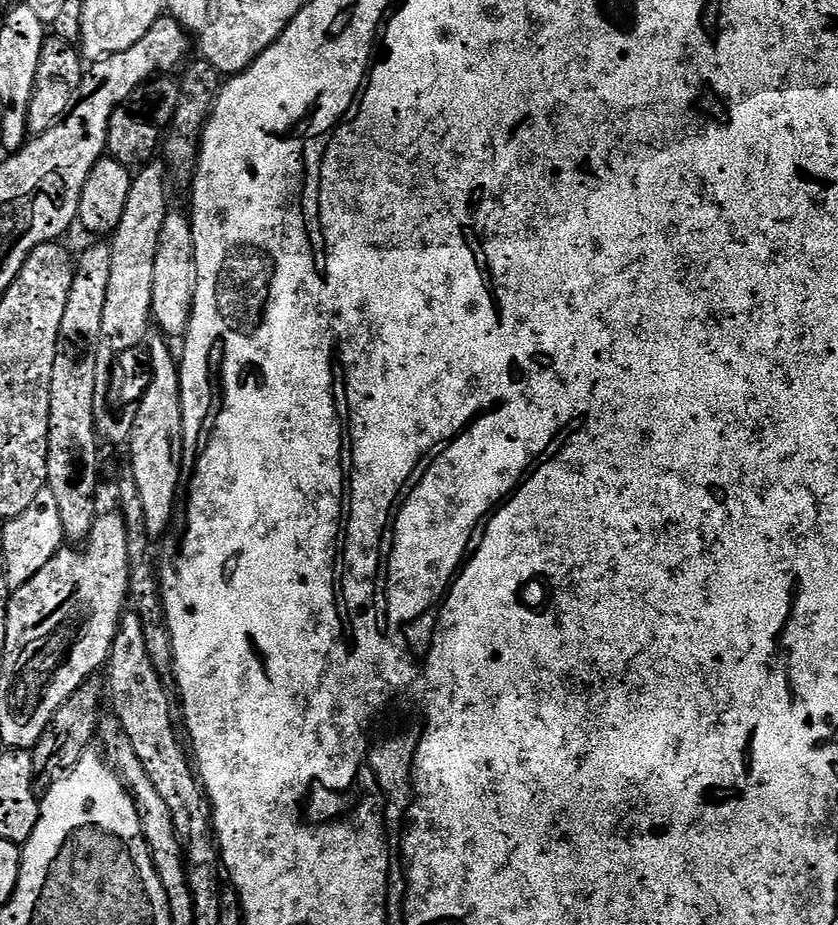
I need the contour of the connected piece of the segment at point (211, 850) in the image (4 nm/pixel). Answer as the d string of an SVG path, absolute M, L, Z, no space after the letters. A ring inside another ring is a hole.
M135 610L125 611L120 620L120 629L112 643L112 655L106 665L107 672L106 686L110 691L111 711L122 722L124 732L130 734L134 754L138 754L142 766L146 766L146 774L150 774L154 790L158 790L166 806L170 806L170 818L174 818L174 826L182 837L188 864L222 868L212 827L212 803L208 801L204 785L194 771L185 741L183 744L176 733L178 720L172 717L172 700L164 689L165 681L150 660L140 615Z

